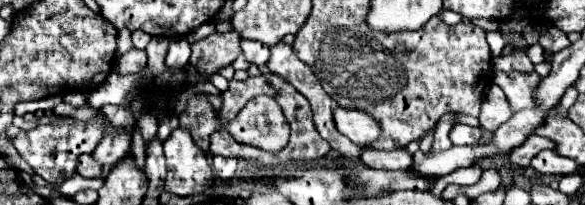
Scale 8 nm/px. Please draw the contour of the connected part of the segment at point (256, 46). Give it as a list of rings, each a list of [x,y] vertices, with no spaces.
[[[241,41],[241,49],[243,49],[243,55],[247,57],[247,61],[251,61],[253,65],[261,67],[267,63],[269,59],[269,47],[263,45],[263,43],[255,43],[255,41]]]

